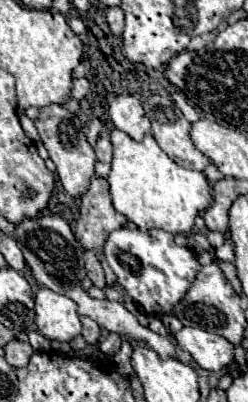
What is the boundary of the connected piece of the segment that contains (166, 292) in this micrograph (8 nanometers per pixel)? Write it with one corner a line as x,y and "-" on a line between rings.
134,226
118,228
106,238
104,258
126,294
136,304
140,304
148,312
148,316
158,318
164,314
172,314
174,306
188,292
200,270
196,254
190,248
180,248
174,242
172,234
162,230
140,232

